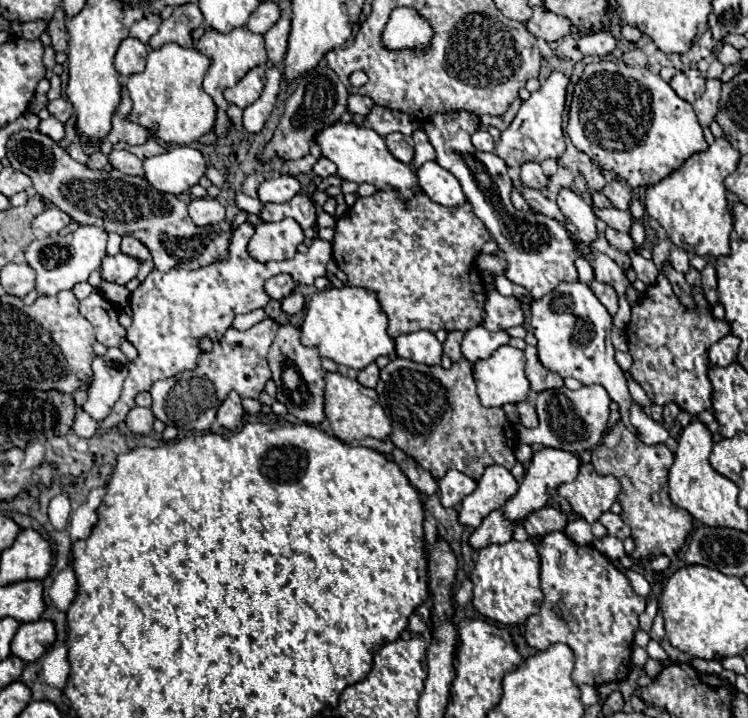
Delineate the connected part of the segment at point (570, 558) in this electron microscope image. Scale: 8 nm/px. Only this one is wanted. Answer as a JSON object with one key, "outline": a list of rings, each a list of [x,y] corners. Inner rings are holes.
{"outline":[[[563,532],[545,534],[537,544],[541,556],[543,604],[565,604],[567,610],[541,610],[527,620],[525,640],[537,650],[563,642],[575,652],[573,682],[577,686],[599,686],[613,680],[625,680],[631,670],[633,634],[639,628],[639,614],[645,610],[645,598],[637,596],[629,580],[615,564],[593,546],[577,546]]]}

